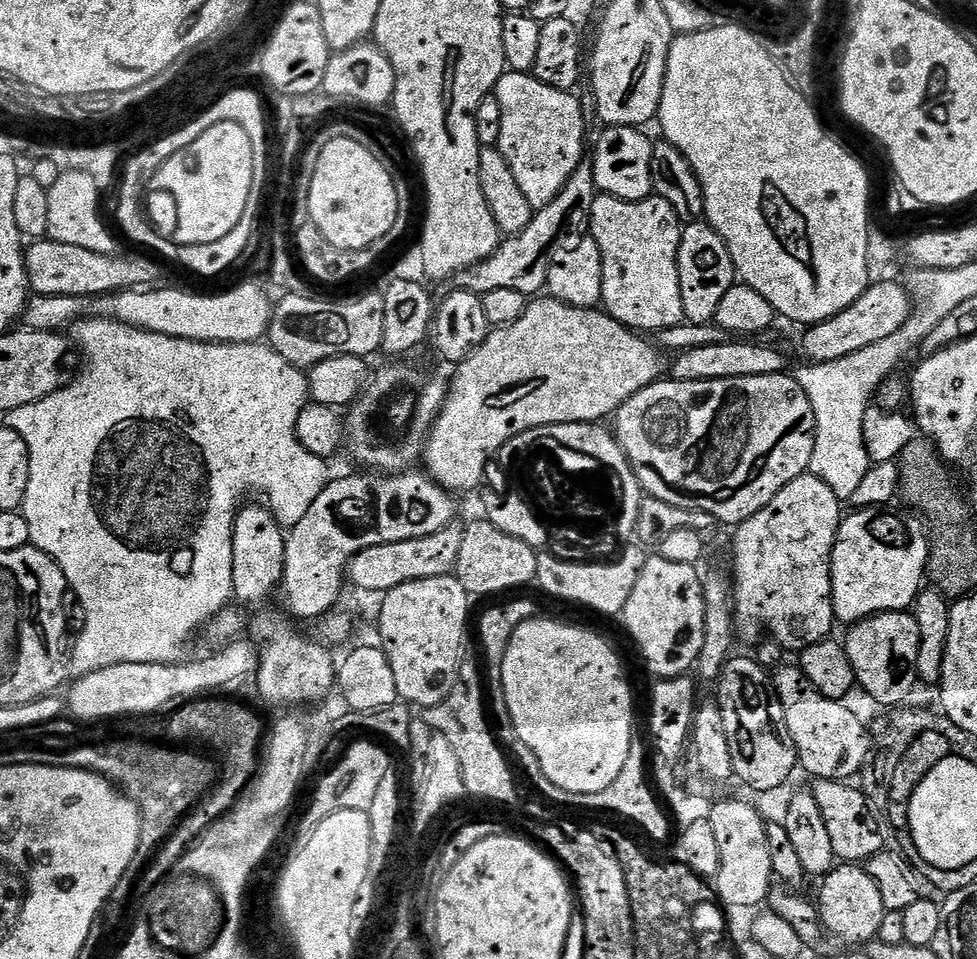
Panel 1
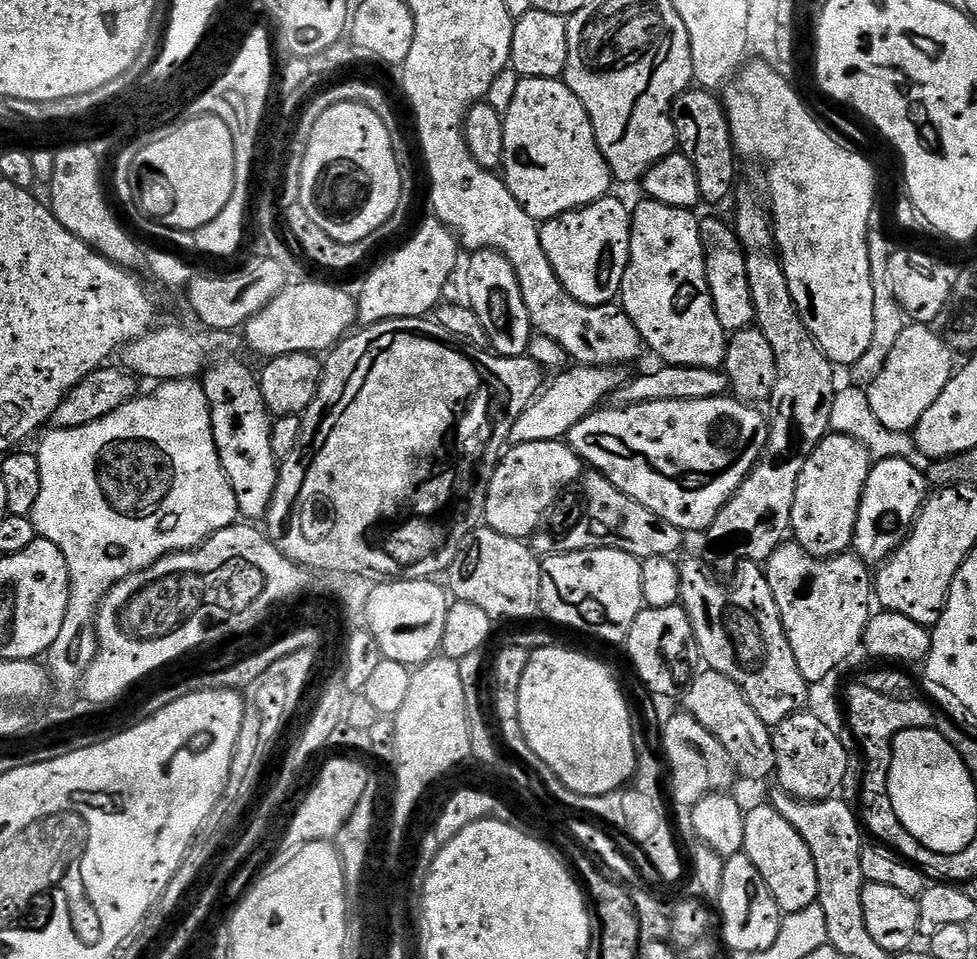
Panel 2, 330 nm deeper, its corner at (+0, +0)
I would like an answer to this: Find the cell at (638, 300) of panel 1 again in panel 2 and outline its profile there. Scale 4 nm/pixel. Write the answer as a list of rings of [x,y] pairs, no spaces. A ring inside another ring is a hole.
[[[644,198],[641,201],[637,208],[631,209],[630,258],[622,278],[618,303],[630,322],[634,322],[647,351],[661,356],[664,364],[720,368],[726,358],[728,336],[722,322],[718,322],[718,314],[714,314],[714,302],[710,298],[710,286],[706,278],[700,220],[695,216],[697,213],[678,206],[666,206],[657,200]]]

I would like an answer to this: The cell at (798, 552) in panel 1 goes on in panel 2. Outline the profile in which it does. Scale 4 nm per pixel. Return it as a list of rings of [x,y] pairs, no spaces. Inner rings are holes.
[[[829,434],[810,454],[806,466],[802,466],[798,490],[794,490],[791,535],[811,556],[827,560],[852,548],[858,510],[873,463],[866,446],[849,436]]]

